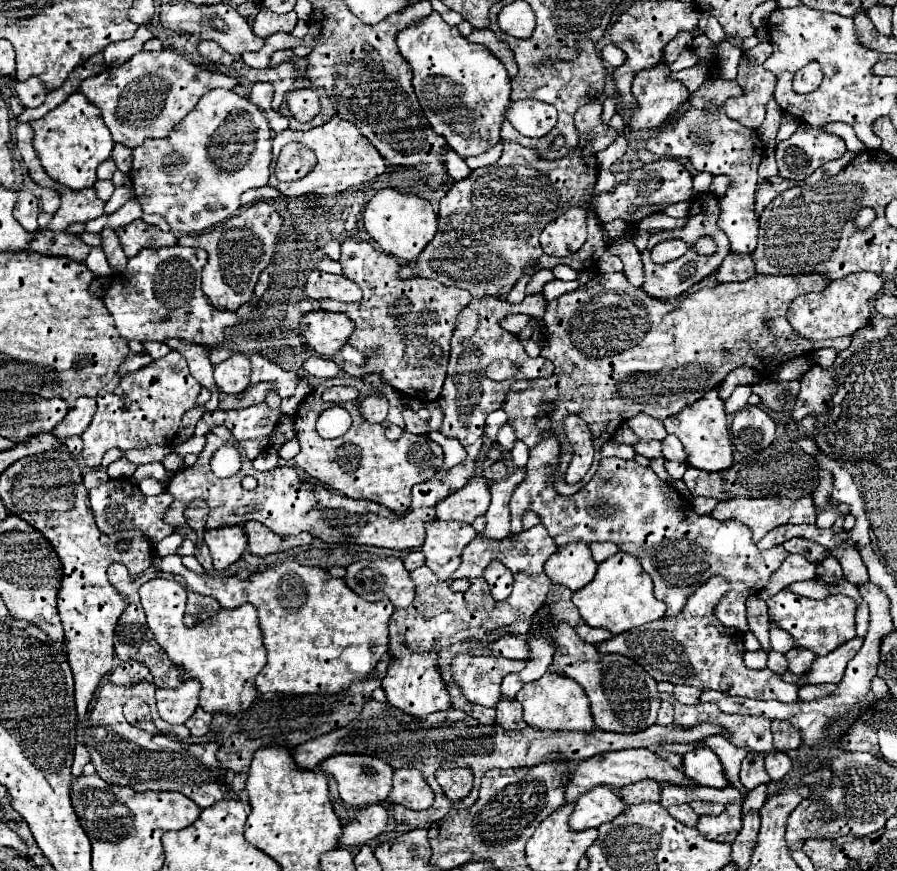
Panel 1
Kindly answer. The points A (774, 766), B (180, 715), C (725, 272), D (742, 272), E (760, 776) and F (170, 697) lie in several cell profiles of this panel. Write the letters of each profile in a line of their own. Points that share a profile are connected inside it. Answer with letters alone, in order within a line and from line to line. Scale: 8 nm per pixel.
A
B F
C D
E

